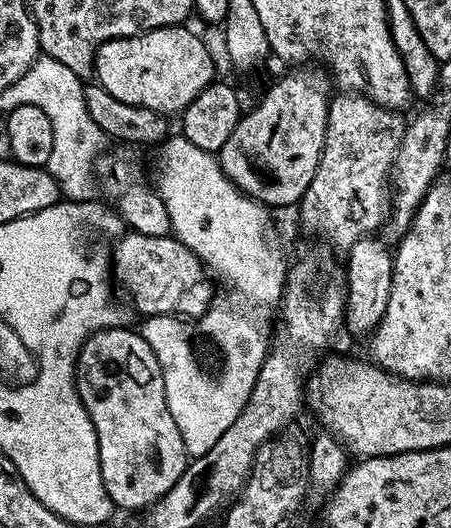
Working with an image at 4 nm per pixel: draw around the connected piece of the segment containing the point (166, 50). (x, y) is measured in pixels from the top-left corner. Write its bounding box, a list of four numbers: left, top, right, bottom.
[93,24,217,115]

